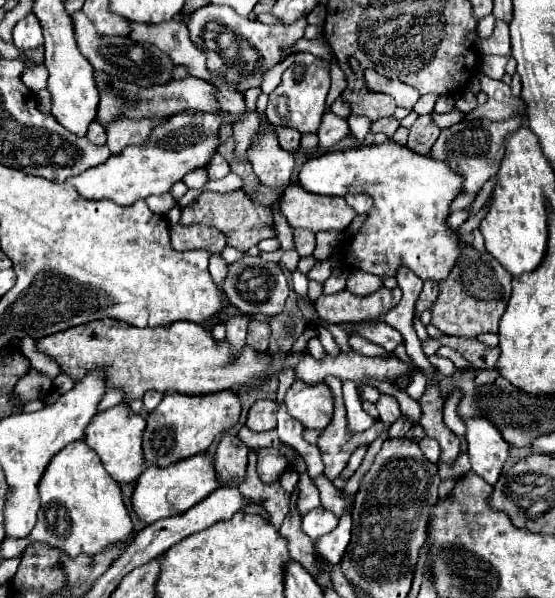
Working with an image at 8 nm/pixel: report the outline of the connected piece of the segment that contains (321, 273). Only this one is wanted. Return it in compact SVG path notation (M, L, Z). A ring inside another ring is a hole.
M323 260L323 262L317 262L307 276L309 276L309 280L323 284L329 278L329 274L331 274L331 264L329 264L329 260Z

